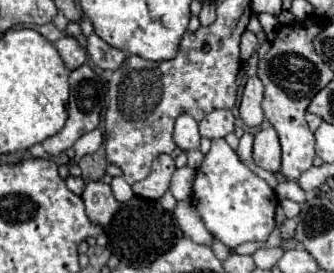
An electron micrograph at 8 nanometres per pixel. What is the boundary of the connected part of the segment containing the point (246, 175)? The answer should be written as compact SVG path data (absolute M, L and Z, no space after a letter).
M218 138L212 142L210 152L196 170L192 204L212 234L228 248L236 248L244 242L264 242L270 236L274 230L278 198L262 178L258 178L238 160L236 152L226 144L226 140Z

